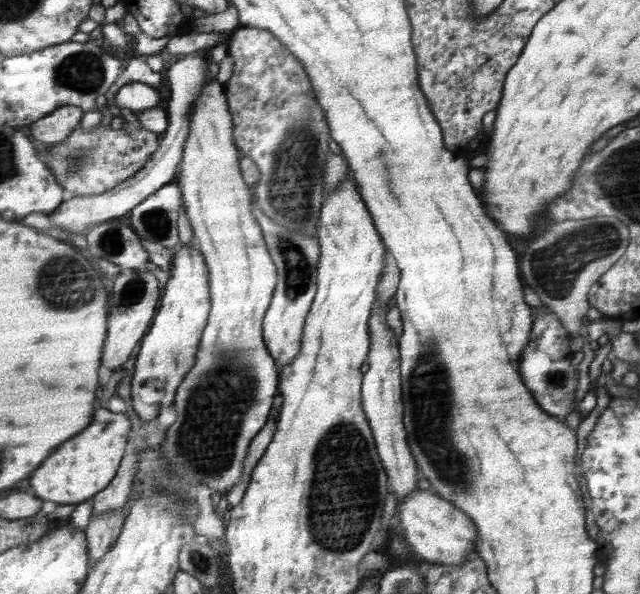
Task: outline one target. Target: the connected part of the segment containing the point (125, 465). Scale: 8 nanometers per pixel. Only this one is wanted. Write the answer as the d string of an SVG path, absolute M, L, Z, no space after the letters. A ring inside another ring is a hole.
M136 450L127 453L121 461L112 483L92 497L94 505L91 518L105 511L122 507L128 501L130 491L132 491L132 479L134 479L140 461L137 454Z

